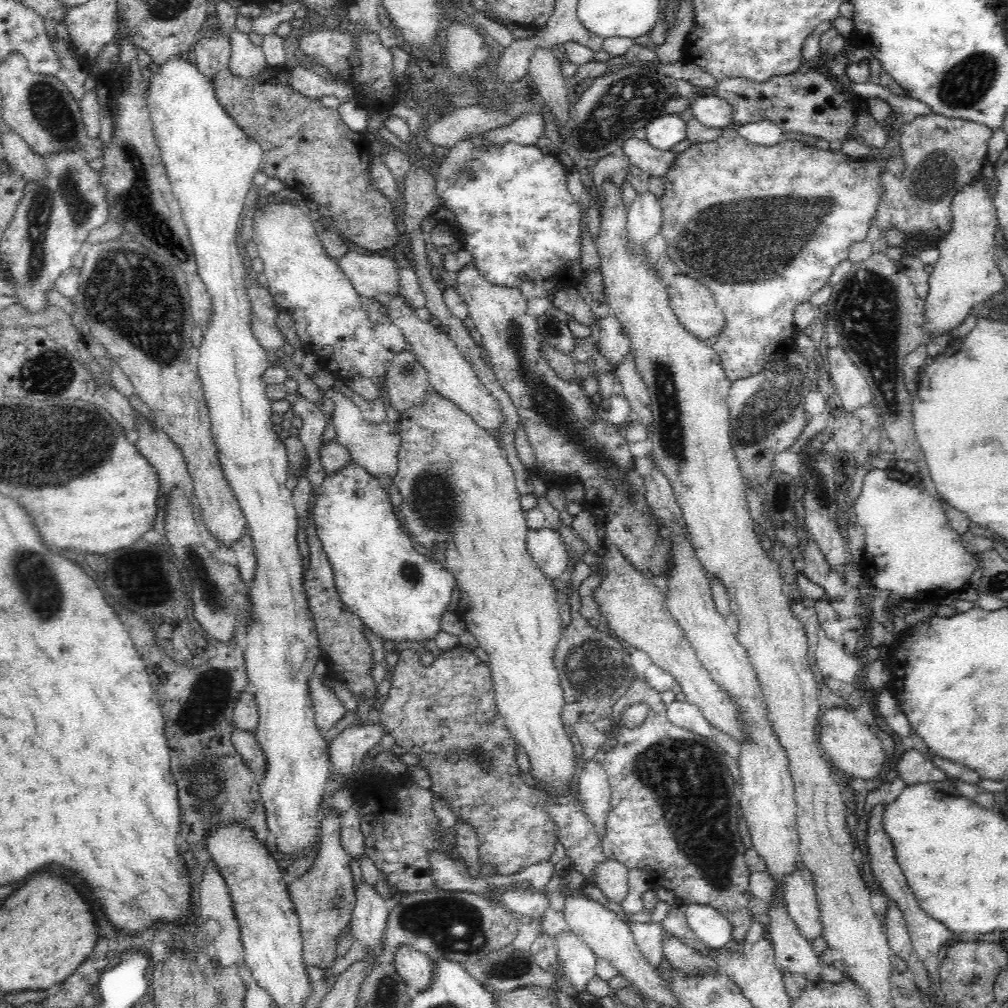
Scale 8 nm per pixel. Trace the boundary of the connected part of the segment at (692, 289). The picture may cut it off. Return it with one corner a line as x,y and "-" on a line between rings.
676,274
667,284
667,293
668,302
680,324
694,337
707,342
710,337
721,332
725,325
725,314
716,304
712,291
707,286
689,276

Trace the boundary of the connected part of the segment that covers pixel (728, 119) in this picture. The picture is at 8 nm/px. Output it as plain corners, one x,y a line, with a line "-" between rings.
715,94
694,96
691,103
693,117
706,128
732,127
732,107

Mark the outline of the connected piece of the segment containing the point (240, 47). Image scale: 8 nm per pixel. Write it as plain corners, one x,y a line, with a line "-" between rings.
233,31
230,46
229,70
232,74
249,79
268,70
269,65
262,47
254,45
249,34

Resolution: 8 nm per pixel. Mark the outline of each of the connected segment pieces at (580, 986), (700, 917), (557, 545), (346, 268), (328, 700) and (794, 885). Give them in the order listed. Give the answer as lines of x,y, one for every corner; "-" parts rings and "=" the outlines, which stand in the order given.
571,930
558,932
554,937
557,951
558,967
565,977
574,984
578,992
583,992
586,982
594,978
594,952
=
690,904
686,920
695,936
710,949
722,949
732,940
732,925
716,909
704,904
=
544,527
538,528
538,530
528,528
526,537
526,547
530,557
545,576
552,581
555,578
564,577
569,557
560,535
554,530
=
348,251
336,261
355,291
374,299
399,291
399,265
388,256
=
318,659
316,670
312,670
312,675
309,677
308,691
310,693
310,700
312,708
314,709
314,722
316,728
320,730
327,730
338,722
346,710
340,703
340,700
330,691
330,688
323,685
320,676
326,672
325,659
=
800,864
798,872
784,877
783,892
788,915
796,924
801,936
811,945
819,938
824,939
822,915
818,909
813,876
809,870

